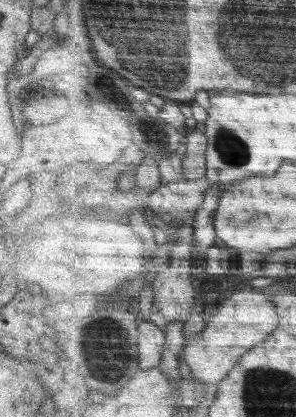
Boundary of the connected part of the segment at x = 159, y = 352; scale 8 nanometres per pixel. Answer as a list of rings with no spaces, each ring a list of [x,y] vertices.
[[[152,321],[140,325],[139,347],[141,350],[141,368],[150,370],[160,367],[167,350],[167,335]]]

